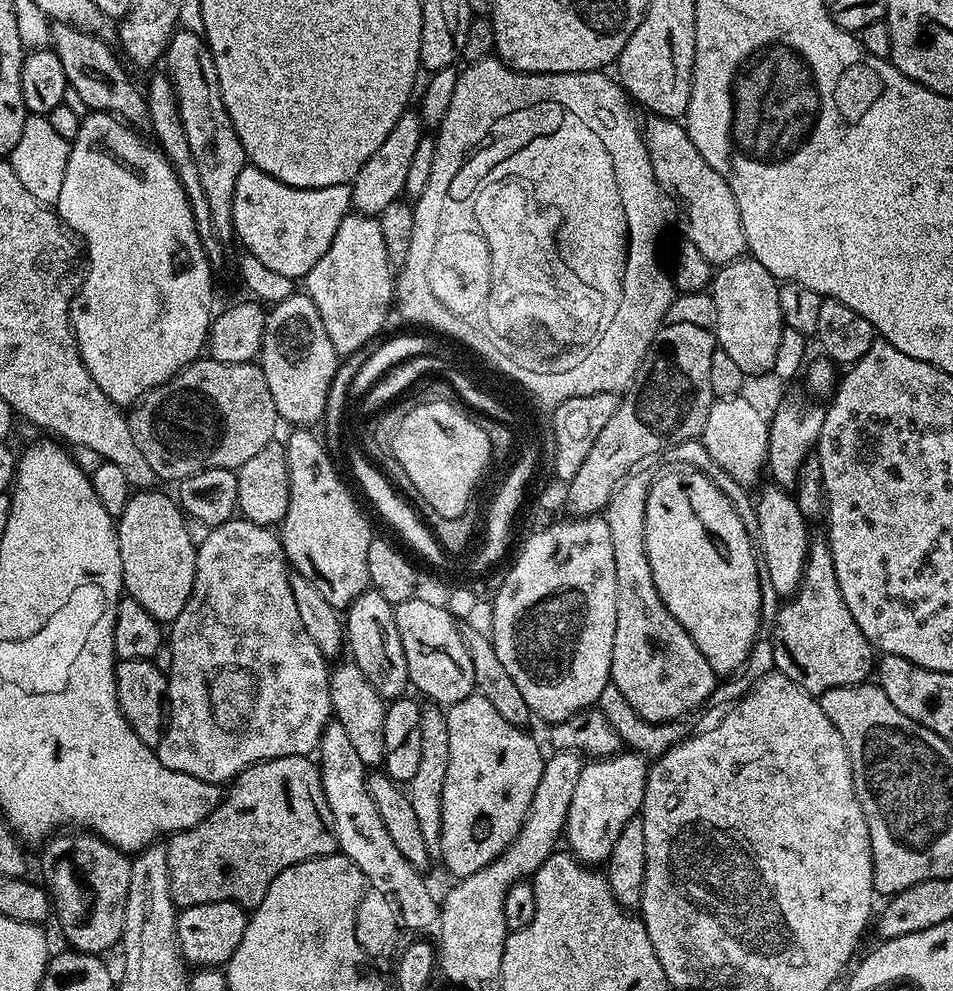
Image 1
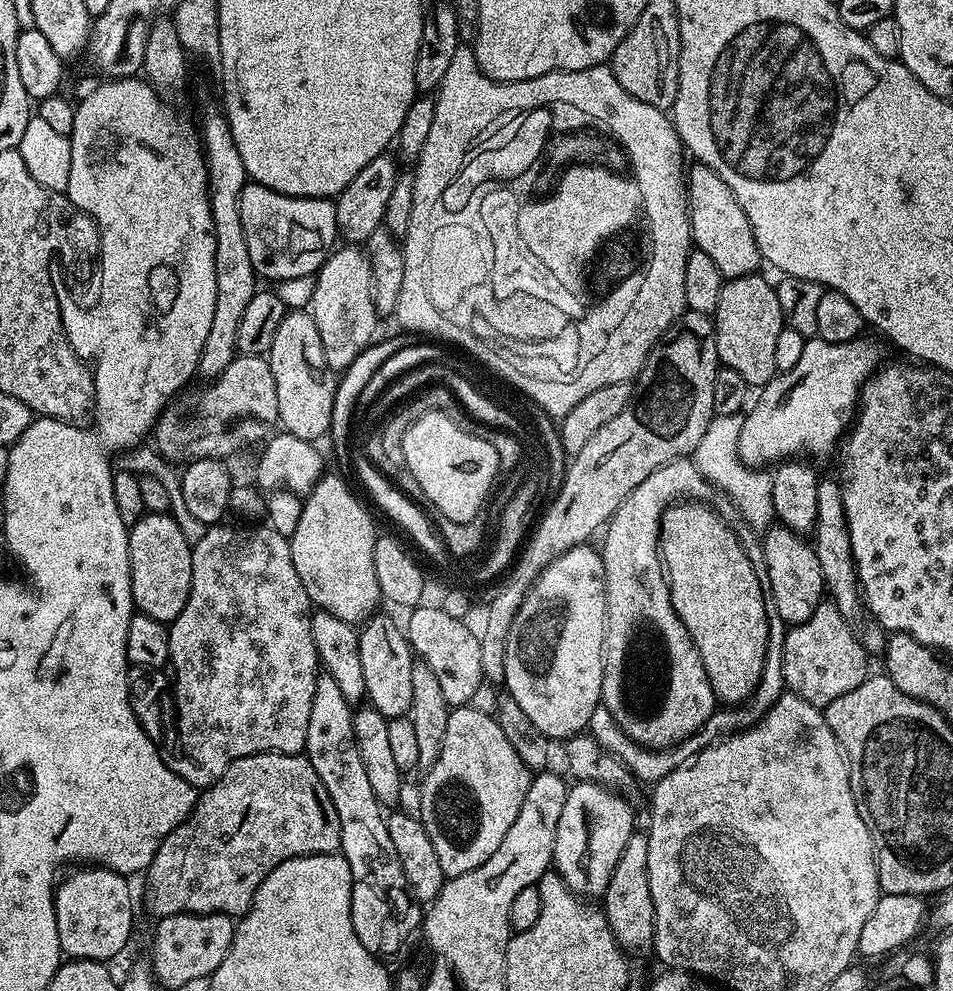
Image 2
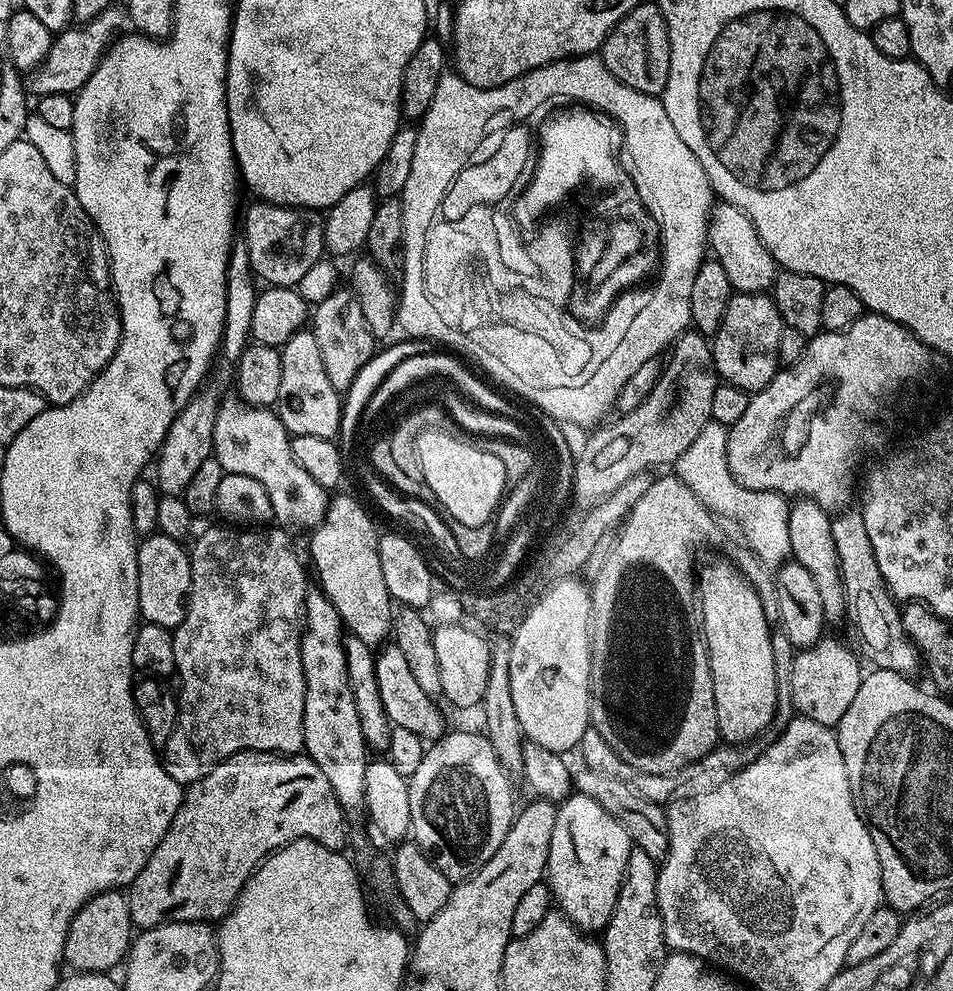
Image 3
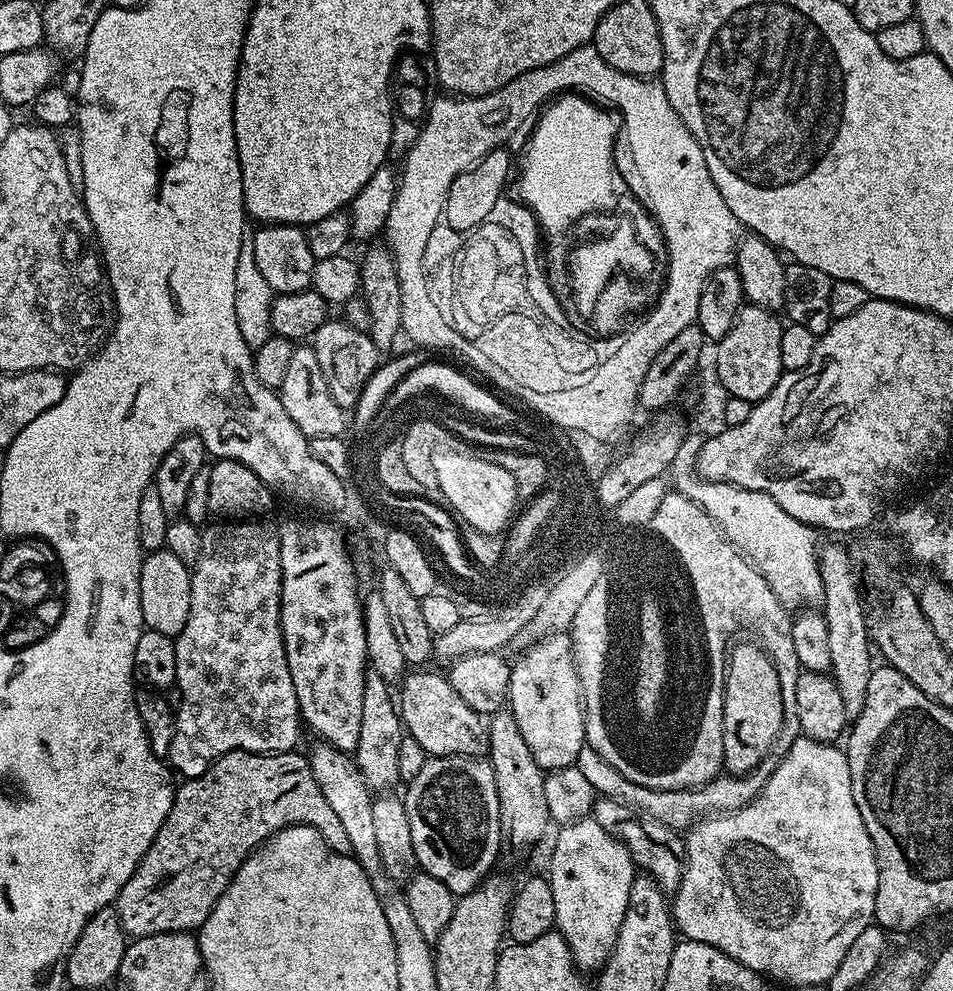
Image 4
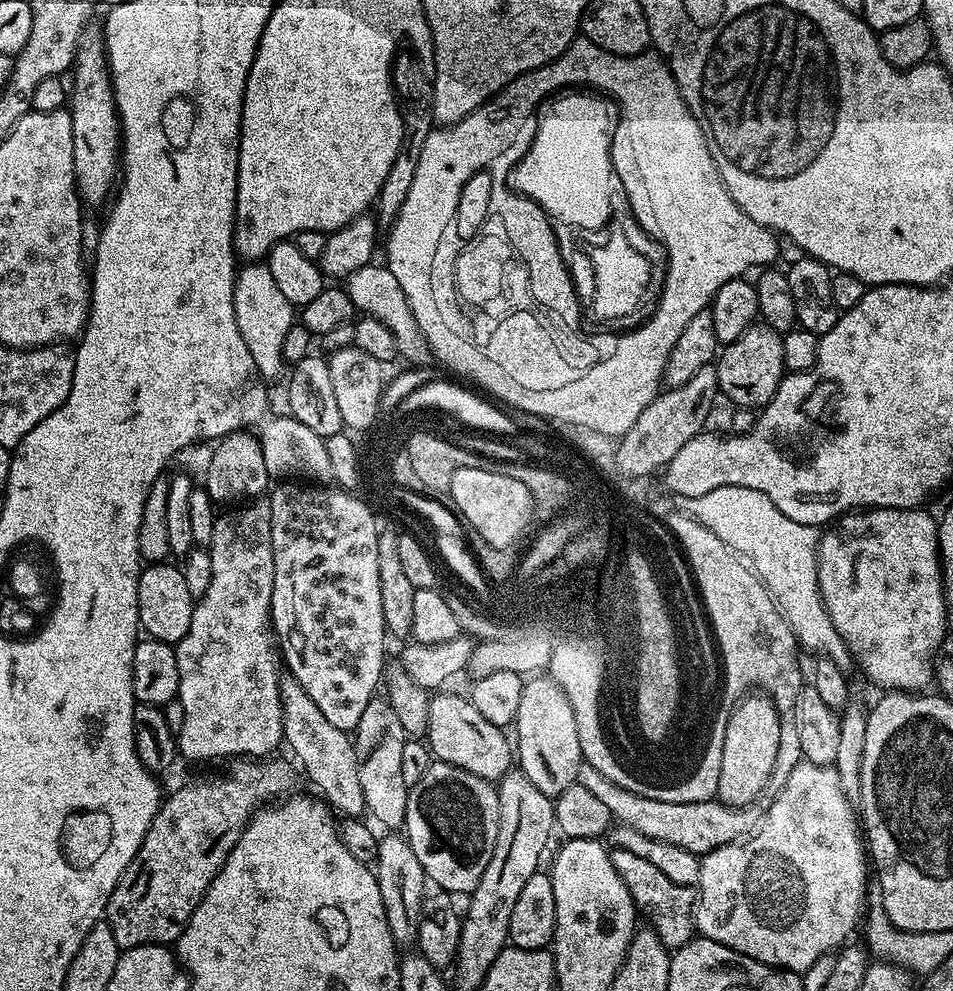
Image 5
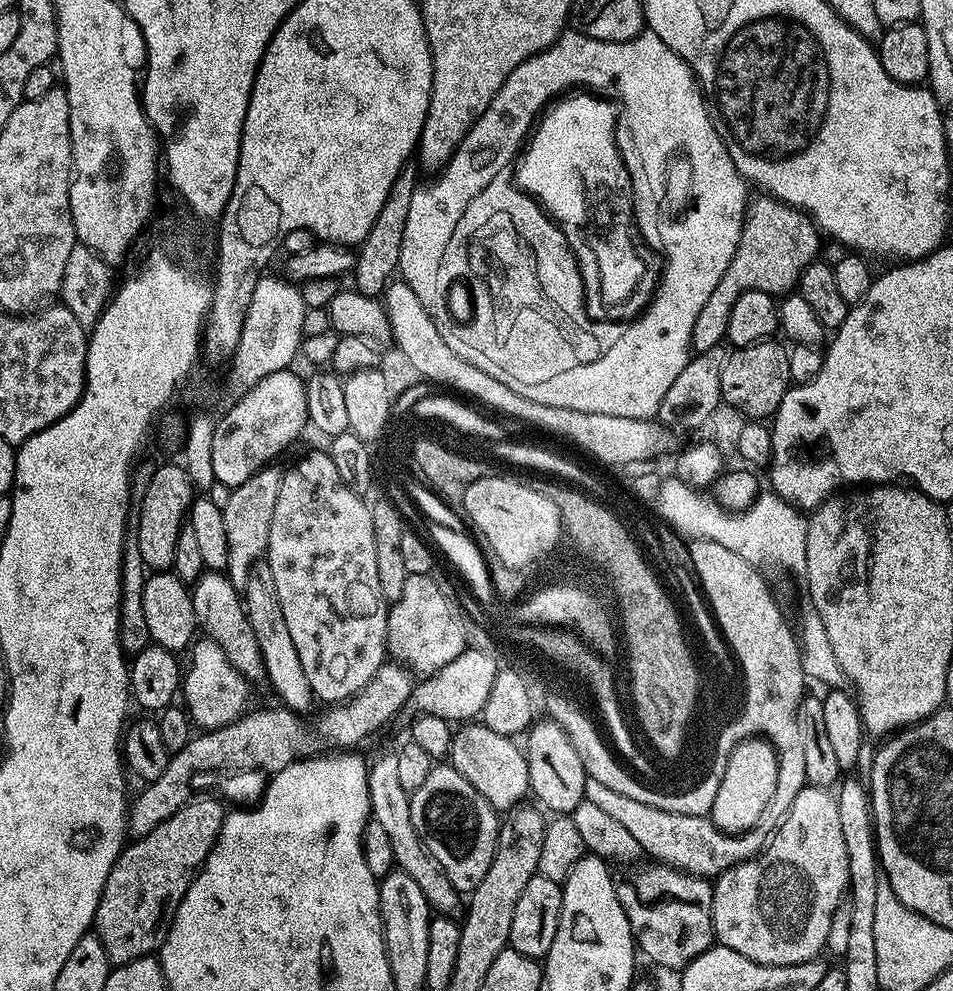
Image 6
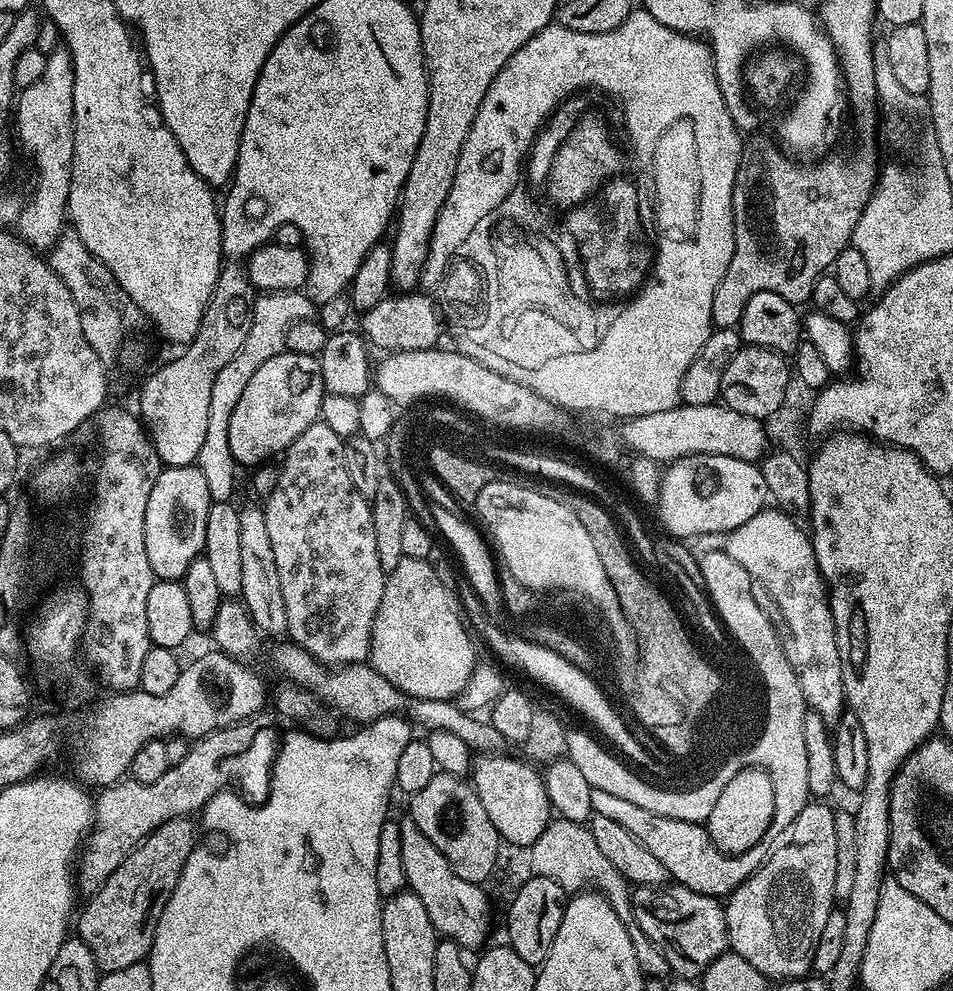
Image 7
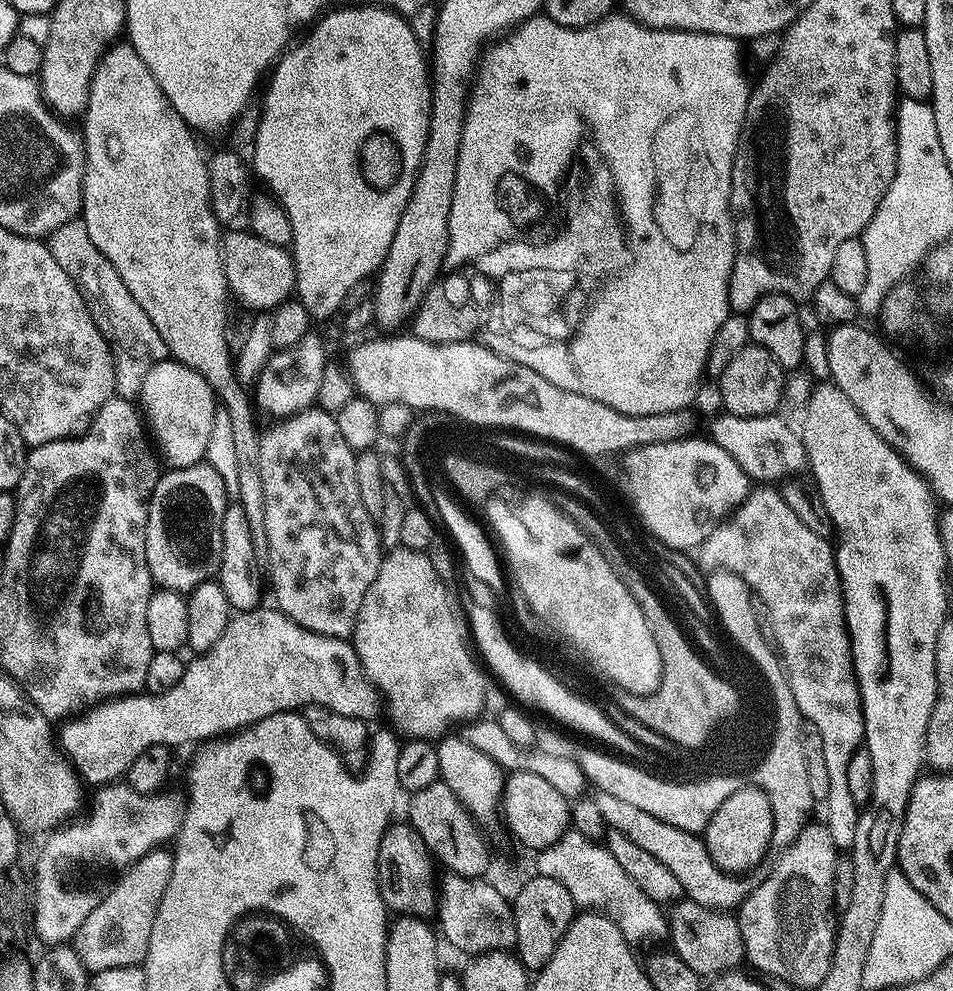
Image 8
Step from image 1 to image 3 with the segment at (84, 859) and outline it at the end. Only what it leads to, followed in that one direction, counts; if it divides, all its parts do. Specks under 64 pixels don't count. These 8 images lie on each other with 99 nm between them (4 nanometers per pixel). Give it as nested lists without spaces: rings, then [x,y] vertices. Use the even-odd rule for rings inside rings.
[[[123,891],[103,892],[84,906],[70,922],[64,947],[64,964],[77,972],[111,973],[111,968],[123,965],[134,939],[134,925],[130,918],[128,897]]]

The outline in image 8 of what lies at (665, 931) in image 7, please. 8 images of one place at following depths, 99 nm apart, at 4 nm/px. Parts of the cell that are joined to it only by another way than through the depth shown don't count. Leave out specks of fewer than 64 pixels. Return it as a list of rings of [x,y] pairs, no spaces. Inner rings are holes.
[[[684,898],[671,905],[667,920],[667,939],[672,940],[671,951],[682,958],[682,962],[686,962],[690,970],[701,974],[715,974],[735,968],[741,963],[739,960],[745,959],[740,922],[731,911],[707,908]]]

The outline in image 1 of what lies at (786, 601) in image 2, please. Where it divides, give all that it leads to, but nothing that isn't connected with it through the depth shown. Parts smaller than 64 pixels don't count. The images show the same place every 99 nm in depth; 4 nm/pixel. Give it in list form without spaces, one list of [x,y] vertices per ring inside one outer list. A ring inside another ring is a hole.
[[[767,487],[761,490],[760,497],[756,500],[754,532],[758,537],[758,556],[762,561],[762,572],[766,577],[767,587],[769,584],[780,598],[787,598],[797,592],[800,580],[804,577],[804,566],[808,563],[810,524],[798,510],[795,495],[782,488]]]

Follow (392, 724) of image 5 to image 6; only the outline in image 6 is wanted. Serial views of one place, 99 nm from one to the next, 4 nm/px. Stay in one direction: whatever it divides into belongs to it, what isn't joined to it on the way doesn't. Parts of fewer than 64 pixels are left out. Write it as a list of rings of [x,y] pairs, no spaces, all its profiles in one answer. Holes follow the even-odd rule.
[[[389,750],[389,752],[382,753],[381,756],[371,757],[368,765],[368,793],[372,807],[371,819],[377,820],[386,829],[386,834],[390,837],[395,867],[399,871],[410,874],[410,878],[414,878],[414,882],[418,882],[422,894],[426,894],[426,902],[433,913],[455,913],[455,908],[459,904],[461,907],[462,904],[461,893],[457,892],[454,886],[450,886],[450,878],[446,878],[444,871],[436,865],[436,859],[424,849],[420,835],[414,830],[410,818],[412,798],[406,790],[402,790],[402,786],[398,782],[398,758],[395,751]]]

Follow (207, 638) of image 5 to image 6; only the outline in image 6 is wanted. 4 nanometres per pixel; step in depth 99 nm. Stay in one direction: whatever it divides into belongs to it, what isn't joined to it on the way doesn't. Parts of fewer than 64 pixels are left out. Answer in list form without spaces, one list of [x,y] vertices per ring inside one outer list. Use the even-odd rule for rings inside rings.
[[[279,467],[259,468],[242,486],[231,489],[227,493],[228,501],[223,501],[228,543],[226,575],[237,590],[243,589],[254,565],[267,553],[270,518],[274,518],[274,502],[278,502],[278,490],[283,477],[284,473]],[[197,639],[191,645],[187,656],[188,664],[186,660],[186,667],[182,672],[182,700],[184,696],[183,703],[186,705],[188,717],[197,729],[225,728],[249,711],[250,681],[238,670],[234,670],[234,666],[224,657],[222,650],[213,640]]]

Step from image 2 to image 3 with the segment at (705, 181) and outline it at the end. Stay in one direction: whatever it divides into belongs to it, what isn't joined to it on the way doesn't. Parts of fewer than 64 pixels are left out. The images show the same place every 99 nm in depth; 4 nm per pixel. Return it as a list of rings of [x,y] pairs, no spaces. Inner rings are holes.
[[[717,203],[713,207],[708,226],[708,243],[711,255],[726,270],[726,278],[730,278],[730,286],[736,292],[767,293],[776,282],[778,265],[766,250],[762,238],[750,218],[738,206]]]

